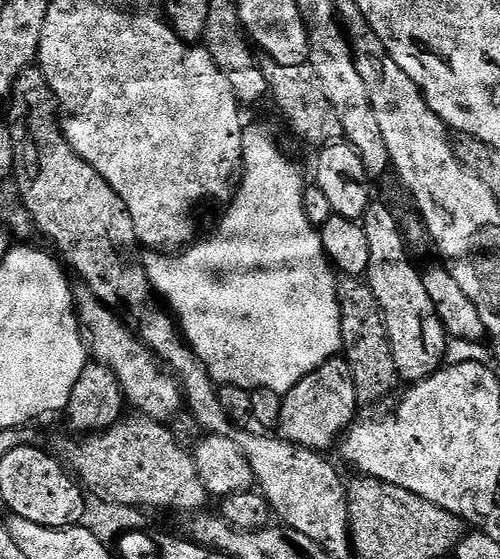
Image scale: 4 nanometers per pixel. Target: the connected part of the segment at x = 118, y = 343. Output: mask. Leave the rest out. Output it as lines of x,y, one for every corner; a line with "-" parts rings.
85,286
74,289
75,309
79,315
80,330
90,355
98,363
109,366
121,382
123,399
132,409
138,410
150,420
170,421
184,407
183,390
178,380
155,359
143,345
143,341
106,304
102,304

